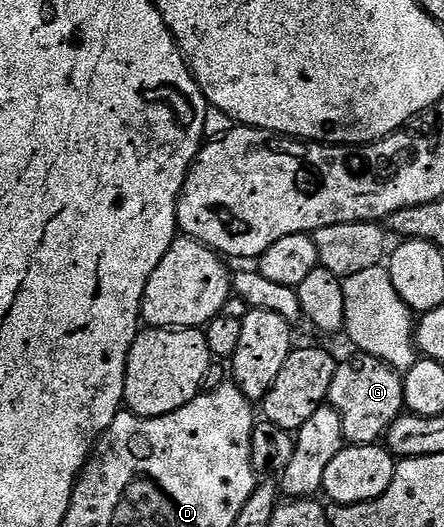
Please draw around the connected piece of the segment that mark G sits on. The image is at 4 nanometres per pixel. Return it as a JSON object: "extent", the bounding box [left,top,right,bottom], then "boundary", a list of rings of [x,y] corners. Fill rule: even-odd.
{"extent":[330,354,404,444],"boundary":[[[355,354],[352,360],[338,365],[333,374],[330,407],[338,409],[345,426],[345,441],[353,444],[379,444],[398,416],[404,415],[403,376],[384,360]]]}

